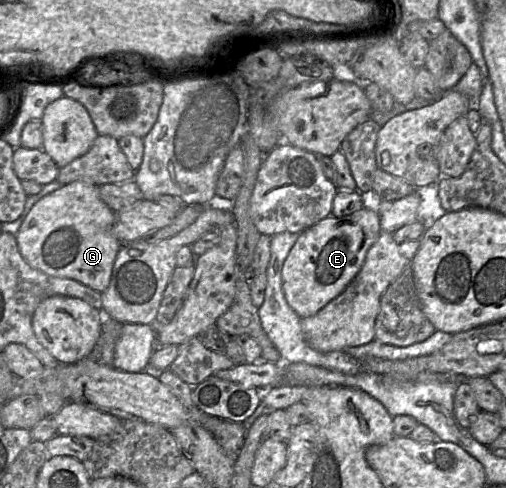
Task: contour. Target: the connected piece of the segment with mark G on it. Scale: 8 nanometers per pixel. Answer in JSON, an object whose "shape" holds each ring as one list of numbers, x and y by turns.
{"shape":[[74,181,42,197,23,220,16,241,21,256,31,267,48,275,76,280,103,293,110,283,113,264,123,244,113,234,115,212,100,199,98,187]]}

